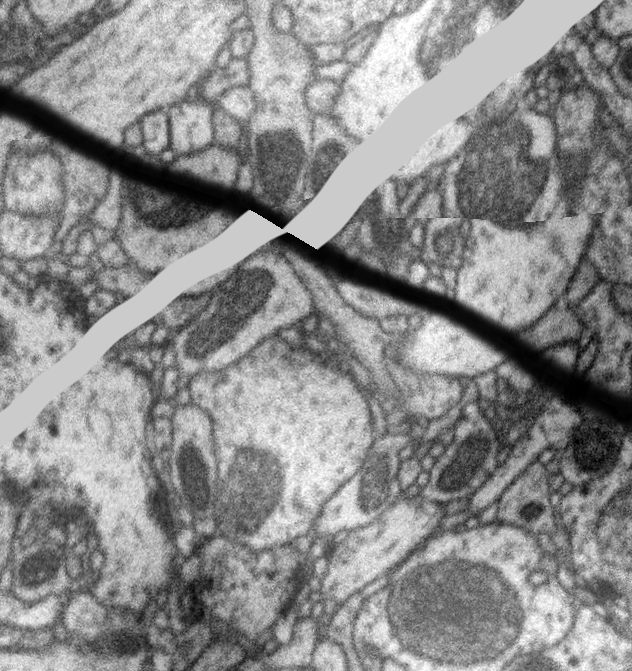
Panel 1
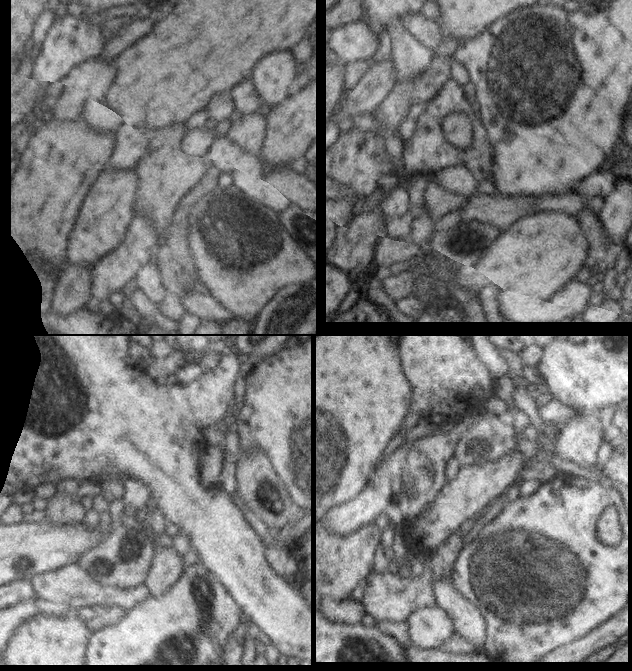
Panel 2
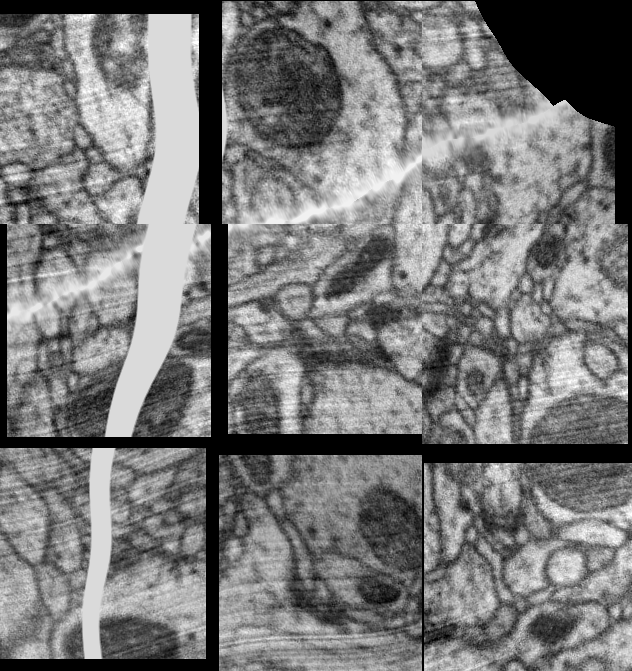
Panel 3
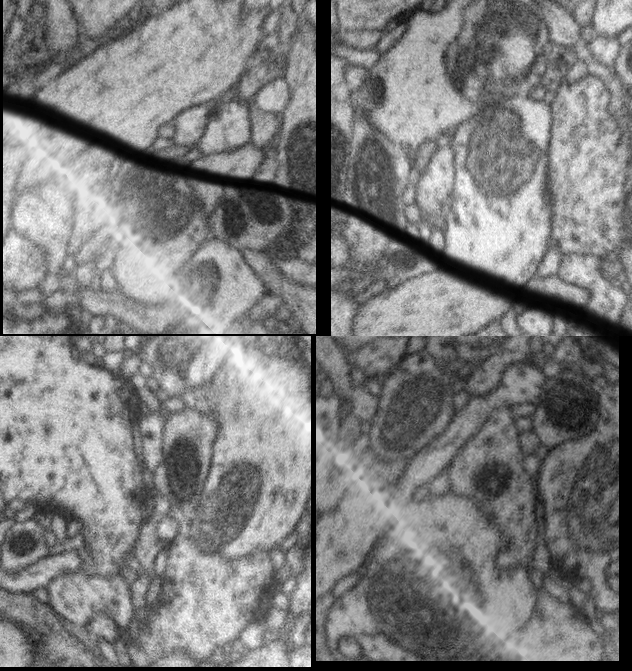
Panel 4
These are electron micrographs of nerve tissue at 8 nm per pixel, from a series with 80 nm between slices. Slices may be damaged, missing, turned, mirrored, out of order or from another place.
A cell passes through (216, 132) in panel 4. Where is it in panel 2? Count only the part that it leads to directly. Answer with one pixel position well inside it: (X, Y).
(274, 74)

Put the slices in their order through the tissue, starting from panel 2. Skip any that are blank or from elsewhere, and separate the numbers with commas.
2, 3, 1, 4

